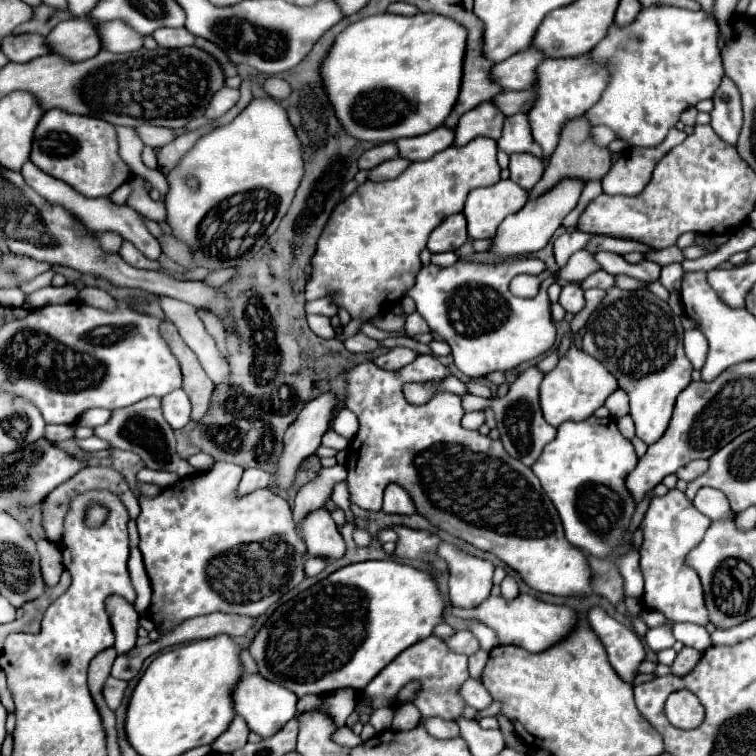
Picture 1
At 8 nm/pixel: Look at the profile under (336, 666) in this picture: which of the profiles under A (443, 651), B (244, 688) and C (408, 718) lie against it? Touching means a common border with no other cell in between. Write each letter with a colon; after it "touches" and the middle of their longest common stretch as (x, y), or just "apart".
A: touches (394, 659)
B: touches (279, 685)
C: apart

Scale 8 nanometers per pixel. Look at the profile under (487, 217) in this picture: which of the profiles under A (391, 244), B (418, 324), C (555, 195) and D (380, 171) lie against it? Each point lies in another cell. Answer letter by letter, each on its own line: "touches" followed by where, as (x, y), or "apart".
A: touches (475, 188)
B: apart
C: touches (508, 215)
D: apart

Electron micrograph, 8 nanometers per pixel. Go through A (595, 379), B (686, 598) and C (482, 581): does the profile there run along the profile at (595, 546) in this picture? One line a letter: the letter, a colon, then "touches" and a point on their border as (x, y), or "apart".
A: touches (575, 421)
B: touches (641, 572)
C: apart

